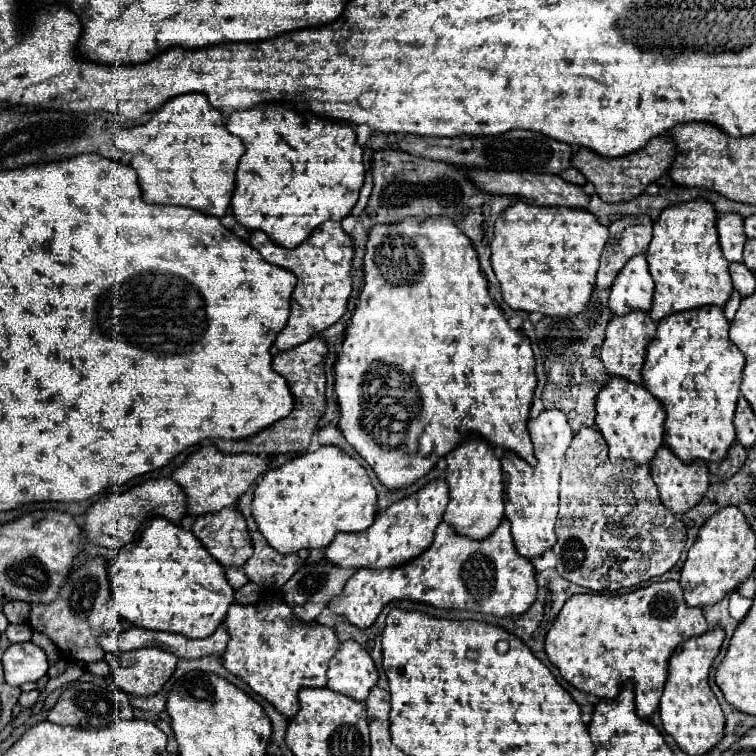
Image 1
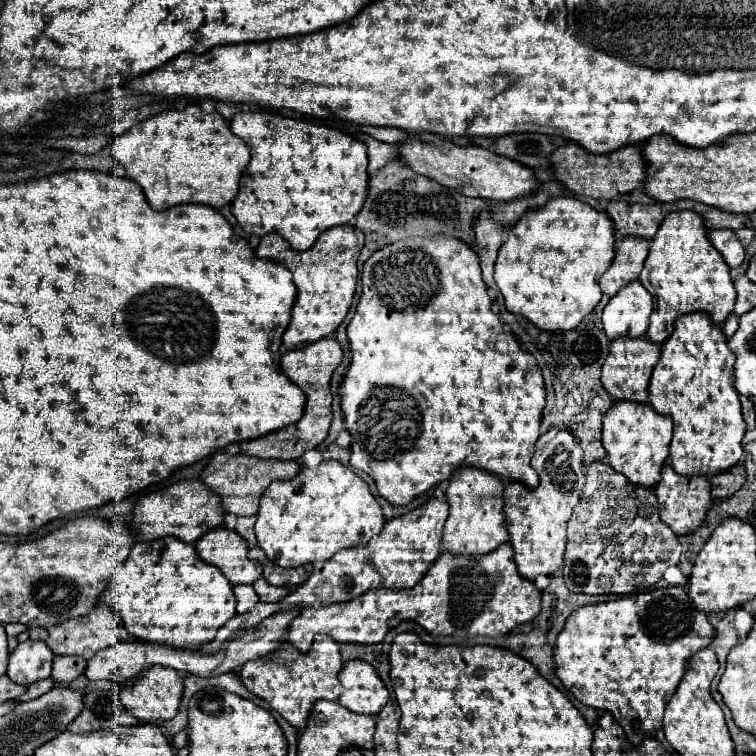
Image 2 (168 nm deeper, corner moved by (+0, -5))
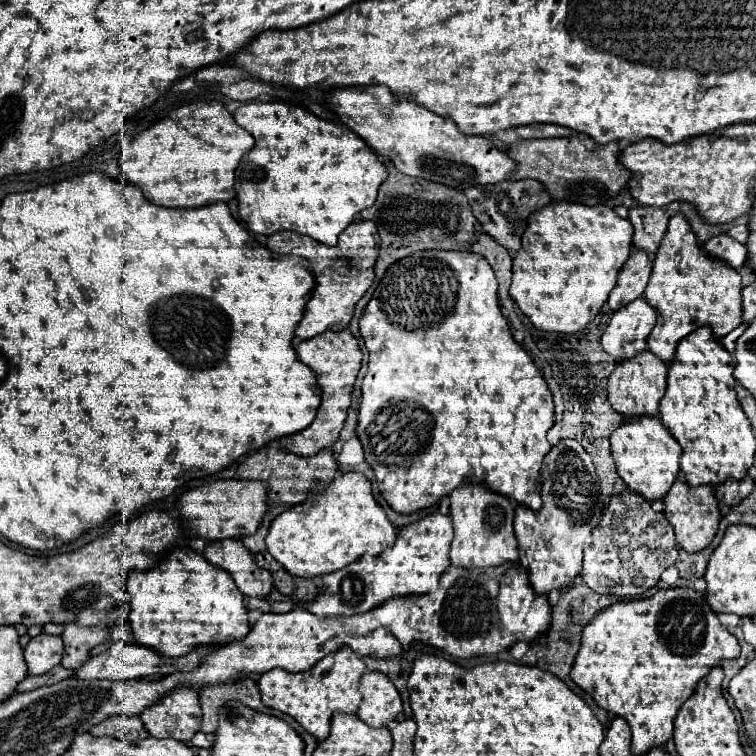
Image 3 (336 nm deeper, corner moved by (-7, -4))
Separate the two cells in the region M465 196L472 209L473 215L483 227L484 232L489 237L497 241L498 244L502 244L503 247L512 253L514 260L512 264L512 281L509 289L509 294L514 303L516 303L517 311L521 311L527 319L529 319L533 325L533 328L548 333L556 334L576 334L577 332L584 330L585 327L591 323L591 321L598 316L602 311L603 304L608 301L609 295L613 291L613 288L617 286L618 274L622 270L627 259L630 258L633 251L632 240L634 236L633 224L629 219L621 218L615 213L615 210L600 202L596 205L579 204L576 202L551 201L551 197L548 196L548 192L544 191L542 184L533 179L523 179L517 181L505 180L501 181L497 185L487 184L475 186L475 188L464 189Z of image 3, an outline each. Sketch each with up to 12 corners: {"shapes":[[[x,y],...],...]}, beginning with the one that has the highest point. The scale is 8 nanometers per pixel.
{"shapes":[[[533,179],[464,189],[489,237],[512,255],[551,197]],[[600,202],[529,216],[509,294],[533,328],[602,311],[633,224]]]}

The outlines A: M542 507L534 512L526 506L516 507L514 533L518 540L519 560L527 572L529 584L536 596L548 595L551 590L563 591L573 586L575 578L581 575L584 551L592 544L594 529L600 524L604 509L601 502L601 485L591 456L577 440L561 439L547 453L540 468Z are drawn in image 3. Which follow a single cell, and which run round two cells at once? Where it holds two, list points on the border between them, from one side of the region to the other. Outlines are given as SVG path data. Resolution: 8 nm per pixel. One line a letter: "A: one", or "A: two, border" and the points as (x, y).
A: one

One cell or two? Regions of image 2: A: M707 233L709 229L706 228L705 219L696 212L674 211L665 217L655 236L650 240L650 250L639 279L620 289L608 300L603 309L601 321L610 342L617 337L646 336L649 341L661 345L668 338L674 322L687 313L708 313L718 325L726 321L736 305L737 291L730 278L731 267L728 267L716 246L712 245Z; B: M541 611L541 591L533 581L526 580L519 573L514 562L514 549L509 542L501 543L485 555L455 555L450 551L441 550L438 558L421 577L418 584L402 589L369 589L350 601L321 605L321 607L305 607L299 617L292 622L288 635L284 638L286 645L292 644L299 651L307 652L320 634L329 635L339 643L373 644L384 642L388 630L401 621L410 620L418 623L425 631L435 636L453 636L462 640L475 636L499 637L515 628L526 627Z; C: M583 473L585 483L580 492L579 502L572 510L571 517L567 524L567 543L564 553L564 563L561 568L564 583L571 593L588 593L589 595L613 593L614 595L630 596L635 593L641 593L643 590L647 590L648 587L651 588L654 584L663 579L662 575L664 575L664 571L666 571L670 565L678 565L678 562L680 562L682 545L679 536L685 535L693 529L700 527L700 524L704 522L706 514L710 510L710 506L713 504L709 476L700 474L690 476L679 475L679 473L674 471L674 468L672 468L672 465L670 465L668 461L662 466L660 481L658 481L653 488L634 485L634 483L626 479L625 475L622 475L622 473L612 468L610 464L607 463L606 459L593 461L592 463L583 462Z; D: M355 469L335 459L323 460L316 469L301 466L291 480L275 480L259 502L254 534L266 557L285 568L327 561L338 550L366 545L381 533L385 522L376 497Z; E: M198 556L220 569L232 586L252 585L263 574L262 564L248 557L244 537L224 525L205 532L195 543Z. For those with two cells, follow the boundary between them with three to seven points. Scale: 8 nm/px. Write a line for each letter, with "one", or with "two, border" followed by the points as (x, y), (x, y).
A: two, border (639, 279), (652, 296), (652, 310), (647, 329), (644, 333), (645, 335)
B: one
C: two, border (654, 488), (658, 504), (658, 514), (678, 536)
D: one
E: one

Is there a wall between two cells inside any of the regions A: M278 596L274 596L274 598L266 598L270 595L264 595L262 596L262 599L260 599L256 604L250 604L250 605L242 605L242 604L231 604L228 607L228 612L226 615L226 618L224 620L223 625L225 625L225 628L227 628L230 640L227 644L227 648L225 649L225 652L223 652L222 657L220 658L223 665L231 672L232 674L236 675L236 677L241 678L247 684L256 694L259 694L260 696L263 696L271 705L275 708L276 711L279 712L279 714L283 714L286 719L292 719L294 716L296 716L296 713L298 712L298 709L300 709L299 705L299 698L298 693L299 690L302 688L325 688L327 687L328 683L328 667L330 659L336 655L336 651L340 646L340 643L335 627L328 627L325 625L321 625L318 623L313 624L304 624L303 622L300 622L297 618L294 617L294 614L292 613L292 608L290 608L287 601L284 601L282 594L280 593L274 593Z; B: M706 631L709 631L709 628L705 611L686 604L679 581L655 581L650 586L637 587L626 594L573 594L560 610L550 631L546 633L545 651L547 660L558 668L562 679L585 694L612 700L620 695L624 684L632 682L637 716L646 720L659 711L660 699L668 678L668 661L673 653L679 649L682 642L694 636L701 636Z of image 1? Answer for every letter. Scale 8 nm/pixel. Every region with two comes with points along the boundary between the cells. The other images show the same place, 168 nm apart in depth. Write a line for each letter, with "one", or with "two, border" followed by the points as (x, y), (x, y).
A: one
B: one

